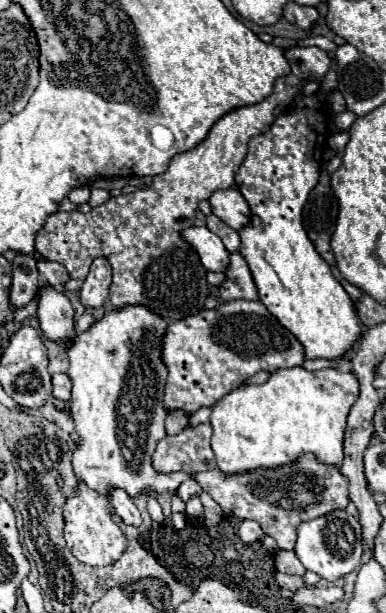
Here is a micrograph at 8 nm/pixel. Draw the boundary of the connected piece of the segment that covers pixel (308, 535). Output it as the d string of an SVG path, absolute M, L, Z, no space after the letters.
M332 510L326 516L302 522L298 526L298 540L294 552L306 570L320 574L324 580L336 580L360 566L362 542L360 542L360 522L346 510Z

